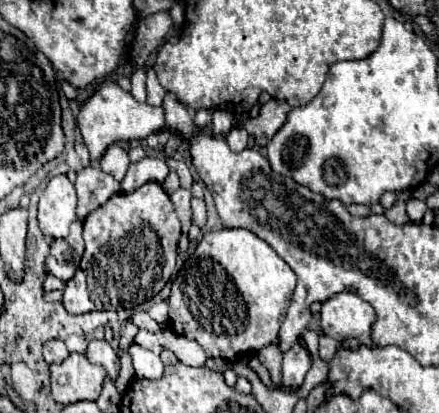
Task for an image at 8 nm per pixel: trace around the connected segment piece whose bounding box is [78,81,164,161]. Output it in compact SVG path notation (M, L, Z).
M104 81L82 103L80 113L78 113L78 127L84 137L86 147L90 149L92 161L98 161L110 143L146 139L152 131L164 129L164 111L162 107L150 107L148 103L138 103L128 91L120 89L118 83Z

